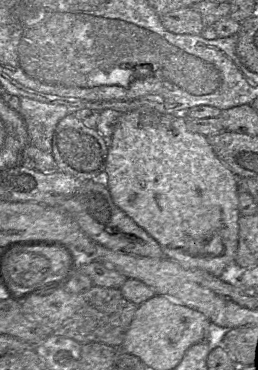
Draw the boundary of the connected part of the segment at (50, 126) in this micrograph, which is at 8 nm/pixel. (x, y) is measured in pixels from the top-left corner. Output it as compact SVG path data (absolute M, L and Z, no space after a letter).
M20 97L19 113L27 127L29 144L46 152L52 152L55 128L70 112L64 105Z

